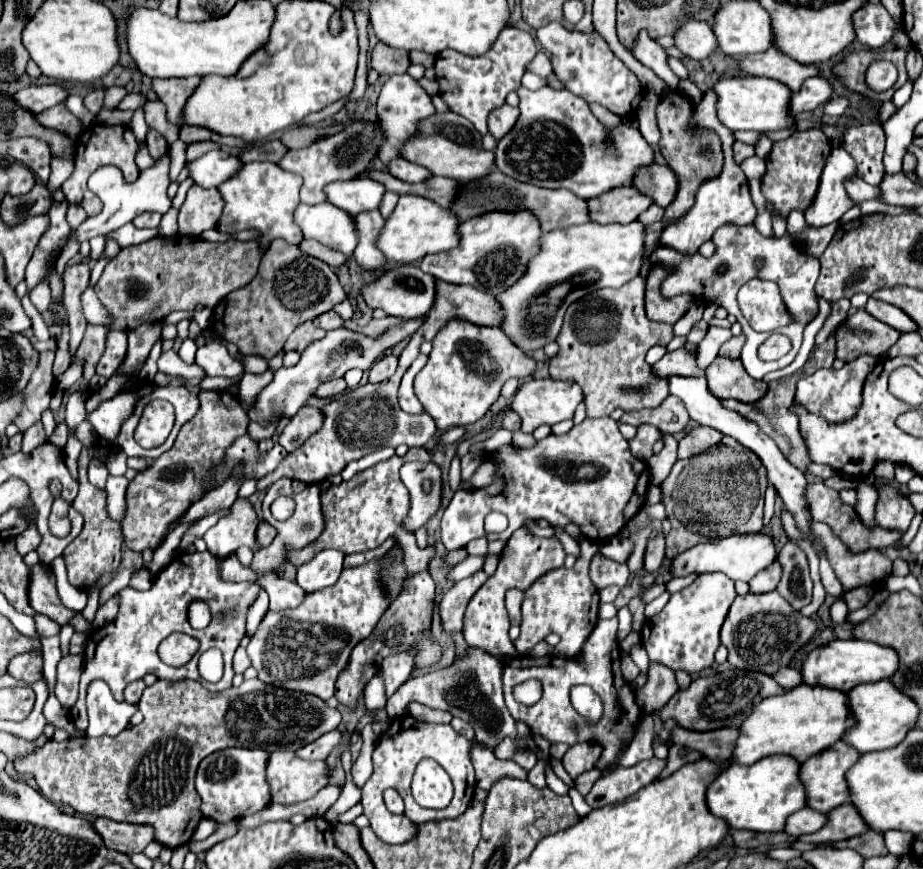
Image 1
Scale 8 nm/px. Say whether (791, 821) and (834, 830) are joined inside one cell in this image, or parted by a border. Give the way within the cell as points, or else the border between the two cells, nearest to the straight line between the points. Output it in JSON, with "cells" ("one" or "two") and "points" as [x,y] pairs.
{"cells":"two","points":[[797,837],[804,834],[813,834],[820,828],[823,828],[823,825],[827,822],[826,813]]}

